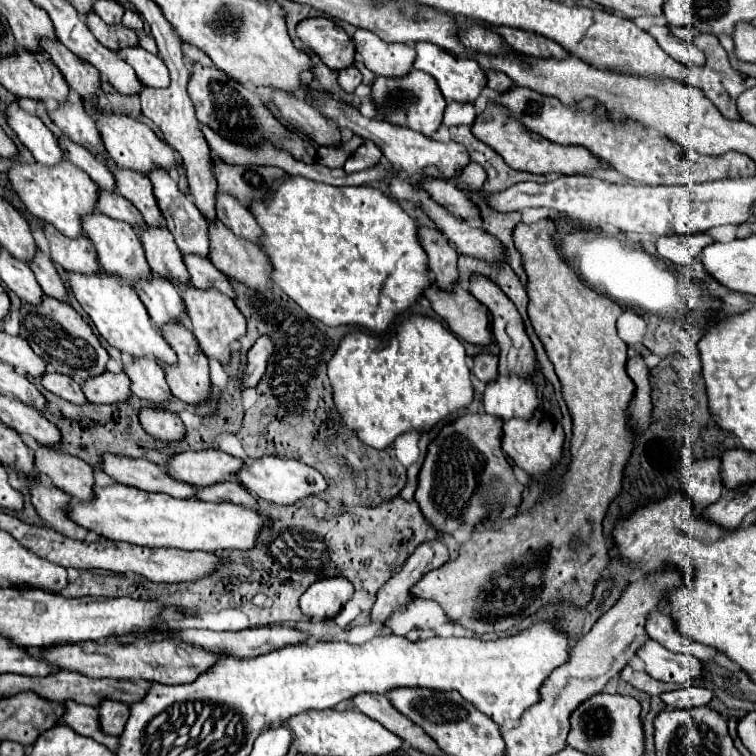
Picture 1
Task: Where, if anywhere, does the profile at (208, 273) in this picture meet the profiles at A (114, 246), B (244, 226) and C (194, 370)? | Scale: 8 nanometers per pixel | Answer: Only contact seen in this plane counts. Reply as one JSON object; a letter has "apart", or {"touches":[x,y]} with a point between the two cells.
{"A":"apart","B":"apart","C":"apart"}

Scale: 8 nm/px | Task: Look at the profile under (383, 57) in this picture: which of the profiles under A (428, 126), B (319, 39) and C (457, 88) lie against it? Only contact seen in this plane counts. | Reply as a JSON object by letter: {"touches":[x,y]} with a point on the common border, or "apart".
{"A":{"touches":[396,77]},"B":{"touches":[354,47]},"C":{"touches":[416,55]}}

